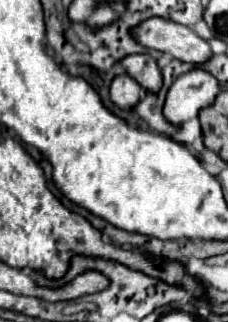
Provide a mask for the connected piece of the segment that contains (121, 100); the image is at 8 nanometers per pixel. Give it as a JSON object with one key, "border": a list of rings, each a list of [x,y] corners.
{"border":[[[128,74],[116,76],[110,84],[110,98],[120,108],[134,108],[140,100],[140,84]]]}

